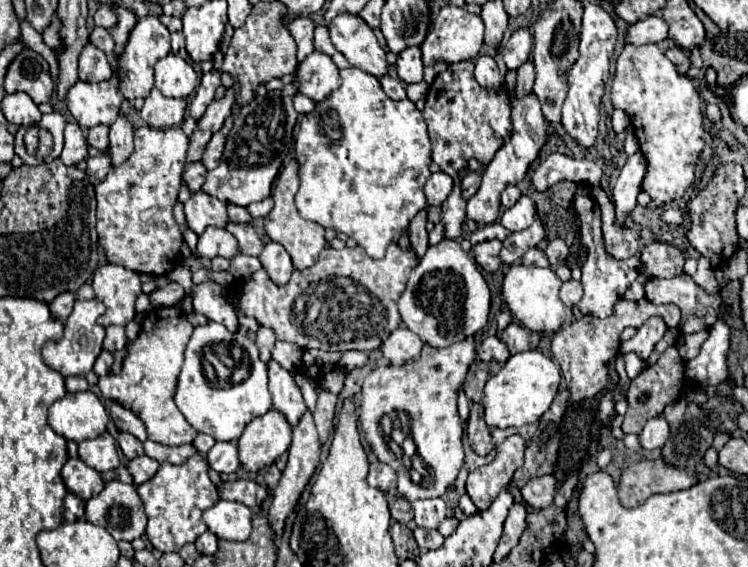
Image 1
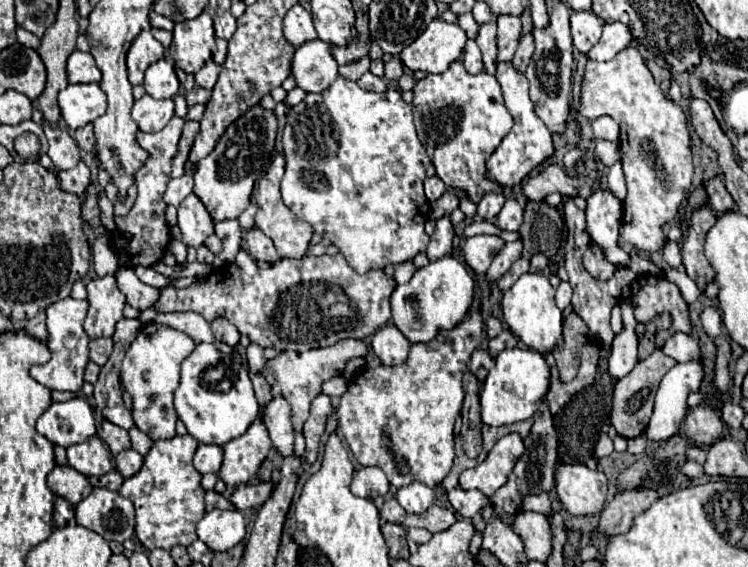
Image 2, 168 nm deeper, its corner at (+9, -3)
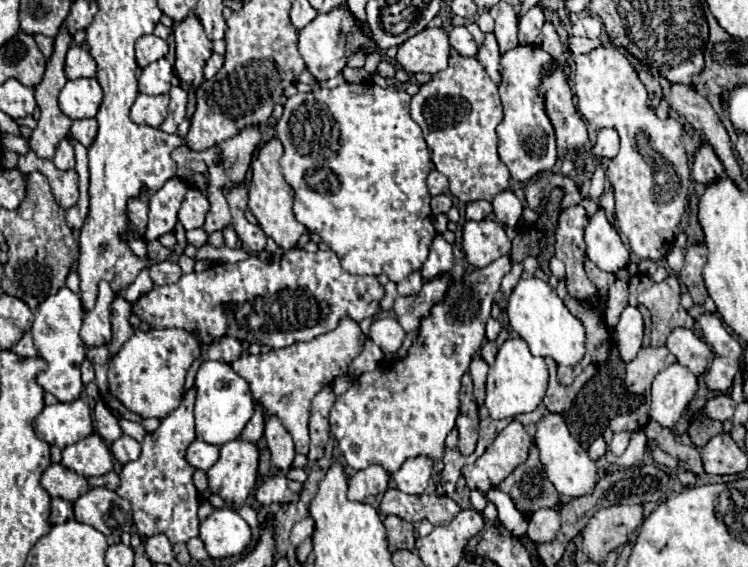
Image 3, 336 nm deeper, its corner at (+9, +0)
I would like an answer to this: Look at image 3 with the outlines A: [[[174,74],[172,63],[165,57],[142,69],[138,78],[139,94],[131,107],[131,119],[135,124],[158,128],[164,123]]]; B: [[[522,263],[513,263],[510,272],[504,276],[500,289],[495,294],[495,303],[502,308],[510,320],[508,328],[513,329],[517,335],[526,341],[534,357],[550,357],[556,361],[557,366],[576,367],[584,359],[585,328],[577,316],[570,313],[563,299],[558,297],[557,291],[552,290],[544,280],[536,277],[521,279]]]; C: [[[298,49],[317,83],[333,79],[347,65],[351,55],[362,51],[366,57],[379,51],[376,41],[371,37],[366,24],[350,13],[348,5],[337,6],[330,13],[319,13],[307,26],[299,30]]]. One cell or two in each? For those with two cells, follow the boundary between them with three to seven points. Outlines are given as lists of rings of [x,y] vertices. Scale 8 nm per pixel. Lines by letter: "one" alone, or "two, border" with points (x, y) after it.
A: two, border (139, 93), (150, 95), (168, 93)
B: two, border (520, 278), (507, 300), (505, 310)
C: one

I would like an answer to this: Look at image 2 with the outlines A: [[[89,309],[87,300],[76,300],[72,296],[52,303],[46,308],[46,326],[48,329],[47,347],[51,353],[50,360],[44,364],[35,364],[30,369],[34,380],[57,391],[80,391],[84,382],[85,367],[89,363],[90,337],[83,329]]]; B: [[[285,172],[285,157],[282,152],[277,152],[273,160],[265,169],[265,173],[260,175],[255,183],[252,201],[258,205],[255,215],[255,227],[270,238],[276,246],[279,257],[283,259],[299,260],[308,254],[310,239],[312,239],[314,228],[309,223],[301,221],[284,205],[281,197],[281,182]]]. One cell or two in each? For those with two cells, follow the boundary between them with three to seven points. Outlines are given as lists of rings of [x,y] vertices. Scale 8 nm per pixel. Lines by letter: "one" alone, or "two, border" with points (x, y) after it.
A: one
B: one

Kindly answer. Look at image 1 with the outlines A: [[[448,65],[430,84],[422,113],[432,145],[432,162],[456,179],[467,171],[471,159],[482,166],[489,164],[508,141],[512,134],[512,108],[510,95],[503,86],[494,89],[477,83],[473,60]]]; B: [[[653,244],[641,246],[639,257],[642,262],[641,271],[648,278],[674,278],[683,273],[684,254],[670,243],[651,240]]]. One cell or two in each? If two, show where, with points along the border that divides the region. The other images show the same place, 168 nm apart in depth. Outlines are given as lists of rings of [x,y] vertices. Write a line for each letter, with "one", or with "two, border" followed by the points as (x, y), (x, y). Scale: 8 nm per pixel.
A: one
B: one

